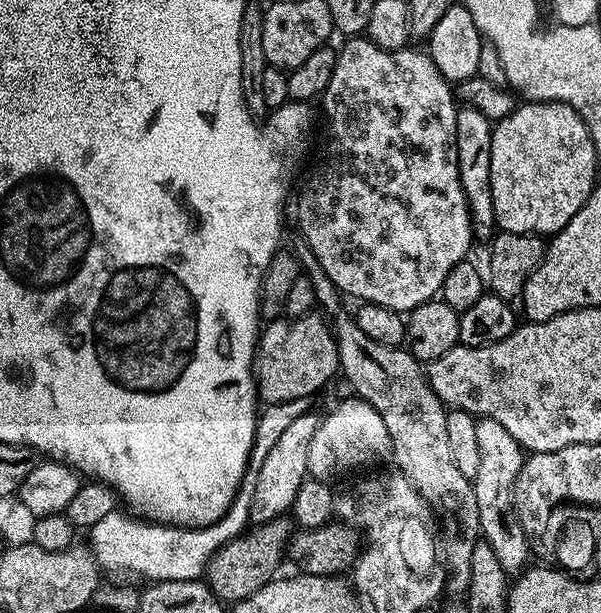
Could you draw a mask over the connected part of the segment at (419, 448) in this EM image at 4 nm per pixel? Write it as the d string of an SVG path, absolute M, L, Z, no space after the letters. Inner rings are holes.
M365 338L365 346L361 350L353 350L349 358L340 358L339 370L342 377L347 378L355 390L355 396L371 404L387 427L388 435L392 438L393 462L398 471L416 488L433 512L438 516L446 516L443 528L439 530L439 557L445 571L444 593L449 596L461 596L468 591L471 580L471 556L475 552L475 544L482 537L478 518L478 504L472 481L463 476L463 472L455 466L448 446L446 426L447 410L437 394L430 388L429 379L422 363L417 361L408 349L387 346Z

